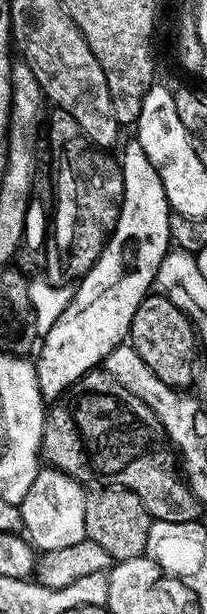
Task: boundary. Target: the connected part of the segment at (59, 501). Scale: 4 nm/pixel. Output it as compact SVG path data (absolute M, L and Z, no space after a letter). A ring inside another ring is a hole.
M55 467L41 468L36 474L34 483L30 483L30 491L26 491L26 499L19 503L22 515L22 529L27 540L40 551L62 551L62 547L74 547L74 543L82 543L86 539L86 489L76 482L71 473Z

